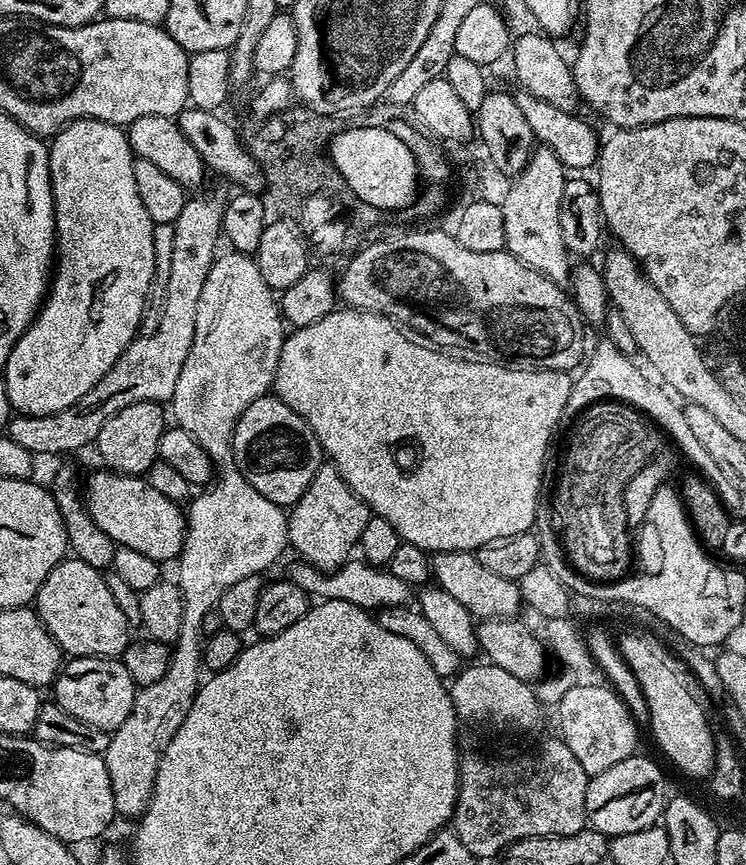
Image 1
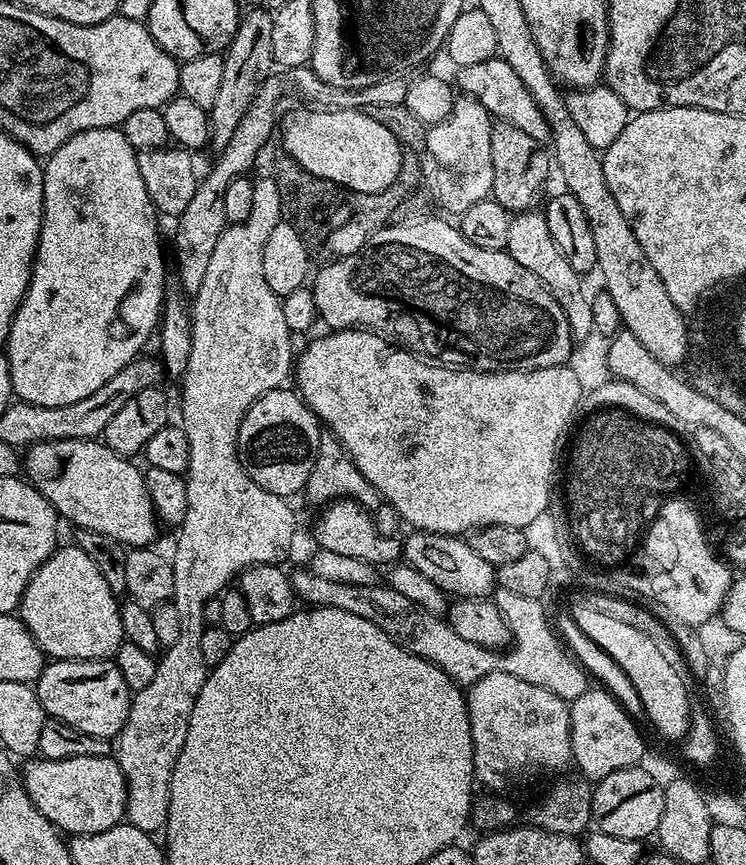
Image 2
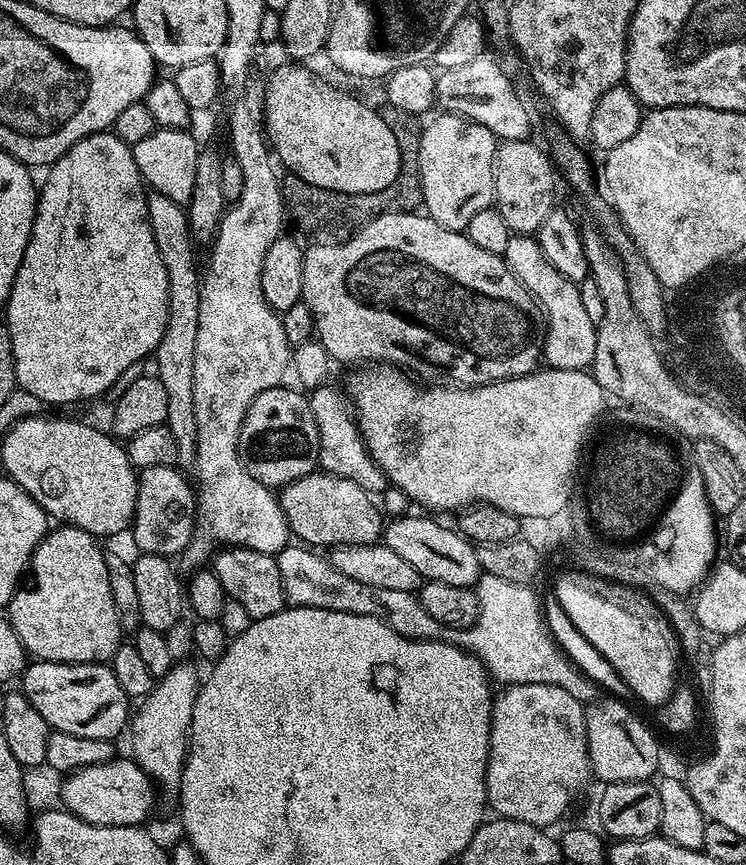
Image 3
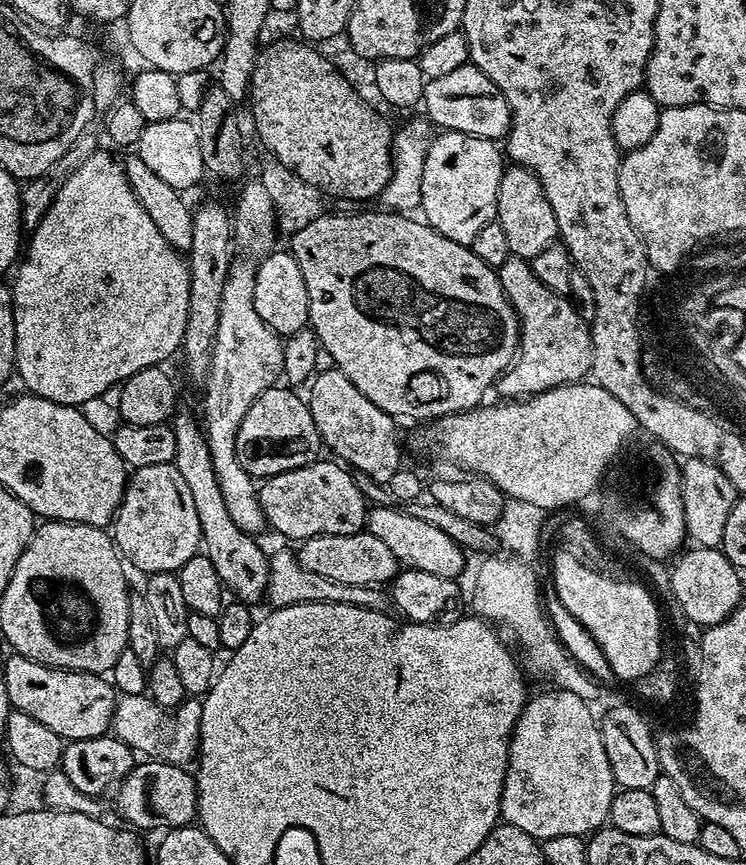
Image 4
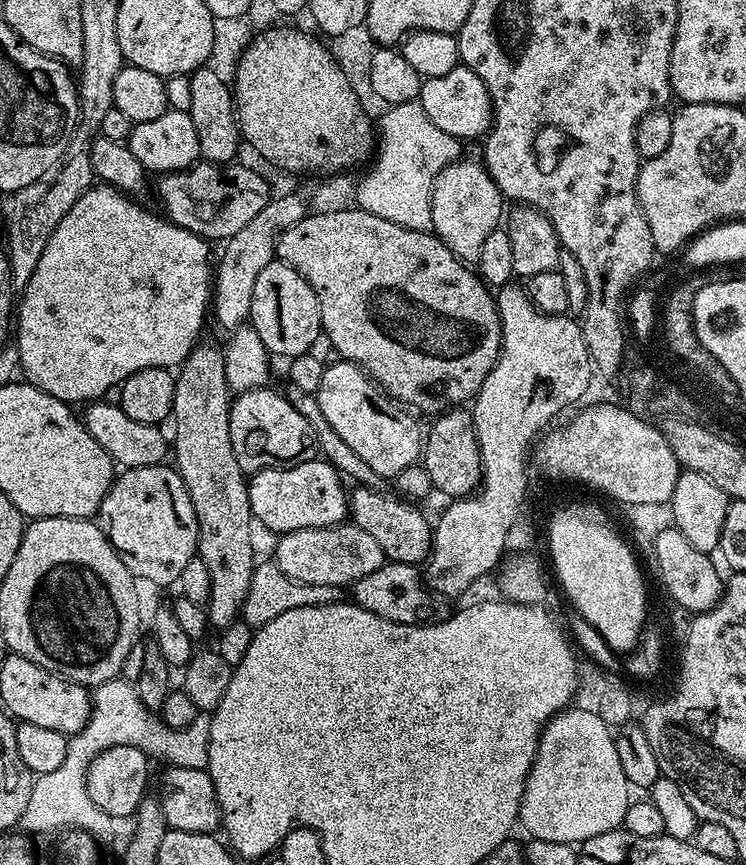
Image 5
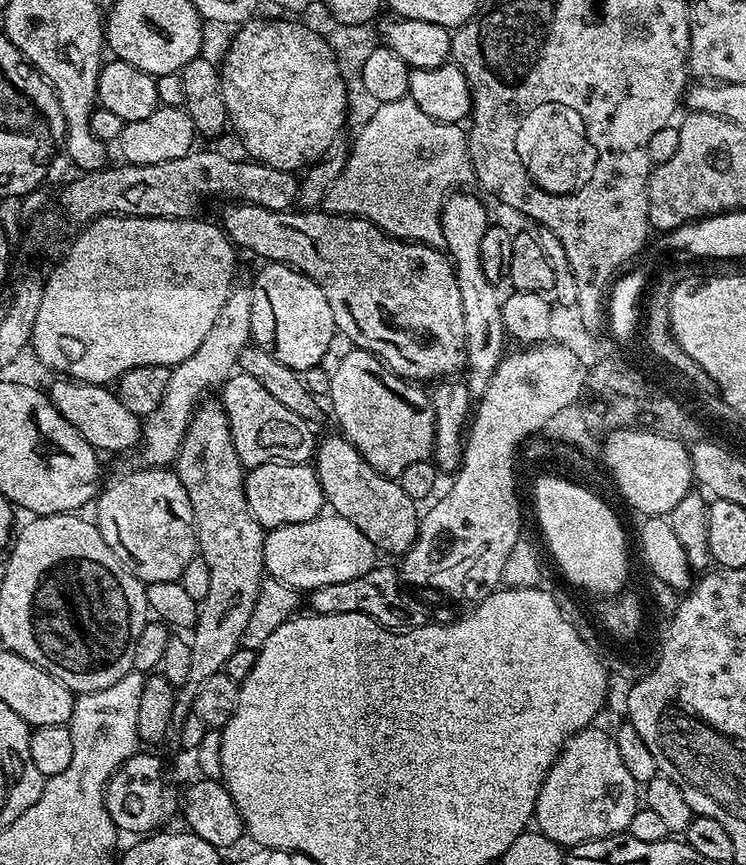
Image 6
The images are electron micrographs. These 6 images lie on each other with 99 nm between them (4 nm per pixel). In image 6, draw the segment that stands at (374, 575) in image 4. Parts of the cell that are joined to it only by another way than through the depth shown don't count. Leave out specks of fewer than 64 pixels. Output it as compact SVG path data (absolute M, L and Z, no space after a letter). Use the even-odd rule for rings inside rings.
M321 514L310 518L310 522L294 522L271 529L264 537L264 571L273 580L281 580L284 584L297 590L311 590L322 586L331 586L333 582L350 582L350 578L358 578L366 574L366 570L377 567L378 553L376 547L354 526L346 522L346 518L335 514Z

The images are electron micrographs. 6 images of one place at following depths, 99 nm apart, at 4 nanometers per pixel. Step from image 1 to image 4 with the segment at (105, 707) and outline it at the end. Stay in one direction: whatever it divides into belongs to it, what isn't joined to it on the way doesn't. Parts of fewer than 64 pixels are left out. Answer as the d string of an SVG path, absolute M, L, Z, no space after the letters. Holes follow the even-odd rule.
M15 654L9 657L9 660L2 664L2 671L6 674L6 694L10 694L10 702L15 711L30 714L30 718L42 722L42 726L50 726L50 730L54 730L54 734L58 734L65 742L98 738L111 729L118 693L103 675L95 672L71 672L65 668L50 668L46 664L39 664L30 658Z

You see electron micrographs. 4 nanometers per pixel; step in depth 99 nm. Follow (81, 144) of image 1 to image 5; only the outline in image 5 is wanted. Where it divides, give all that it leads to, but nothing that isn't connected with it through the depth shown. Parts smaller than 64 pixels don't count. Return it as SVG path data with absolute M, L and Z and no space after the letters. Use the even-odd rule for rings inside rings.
M107 182L97 183L95 186L88 189L88 191L82 194L82 198L78 198L78 202L74 202L74 206L70 206L70 210L66 210L66 218L62 218L62 222L58 222L58 226L54 230L54 234L50 234L50 242L46 242L46 250L42 250L42 258L38 258L38 266L34 266L34 274L30 274L30 282L22 289L22 295L18 300L18 311L14 316L14 346L20 351L20 362L19 367L22 372L25 372L27 383L33 384L36 388L41 388L46 394L50 394L54 398L63 400L69 405L76 406L79 400L83 402L96 402L104 396L108 391L115 389L117 386L124 383L126 378L130 378L130 374L138 374L138 370L146 370L147 368L167 368L169 370L175 369L184 363L184 360L191 353L191 350L197 344L197 341L201 339L202 334L200 331L204 328L204 315L209 315L210 312L210 297L214 292L214 256L208 253L210 248L209 241L205 240L204 237L194 234L190 230L180 228L177 224L172 223L171 220L165 218L163 215L157 214L155 216L152 212L147 212L140 204L135 204L135 199L129 198L125 193L121 192L119 188L112 187Z

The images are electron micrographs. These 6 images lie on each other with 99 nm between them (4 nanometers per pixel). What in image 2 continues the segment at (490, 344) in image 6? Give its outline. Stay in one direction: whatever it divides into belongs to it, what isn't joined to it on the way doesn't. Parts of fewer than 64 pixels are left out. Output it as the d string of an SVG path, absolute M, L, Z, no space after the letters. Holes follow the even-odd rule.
M457 95L452 101L450 114L442 122L431 125L428 132L428 156L436 167L436 200L448 212L459 214L470 210L474 202L489 199L494 182L494 162L490 162L490 134L494 120L486 106L472 96Z

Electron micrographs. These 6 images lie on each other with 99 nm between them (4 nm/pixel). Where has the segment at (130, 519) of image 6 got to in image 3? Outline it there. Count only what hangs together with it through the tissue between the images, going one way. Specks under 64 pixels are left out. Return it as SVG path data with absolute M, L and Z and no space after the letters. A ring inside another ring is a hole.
M176 466L139 469L130 537L140 547L141 553L176 558L192 541L192 534L196 530L196 494L189 477L187 480L182 473Z

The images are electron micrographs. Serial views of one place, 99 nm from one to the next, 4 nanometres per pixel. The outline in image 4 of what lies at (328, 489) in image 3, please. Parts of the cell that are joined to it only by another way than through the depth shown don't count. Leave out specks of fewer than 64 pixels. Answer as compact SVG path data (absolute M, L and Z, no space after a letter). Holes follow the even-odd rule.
M317 458L301 468L274 474L259 485L260 505L269 529L273 528L274 531L281 532L286 539L296 540L295 542L303 542L322 534L354 534L365 531L370 508L362 490L355 485L353 473L335 459L324 459Z

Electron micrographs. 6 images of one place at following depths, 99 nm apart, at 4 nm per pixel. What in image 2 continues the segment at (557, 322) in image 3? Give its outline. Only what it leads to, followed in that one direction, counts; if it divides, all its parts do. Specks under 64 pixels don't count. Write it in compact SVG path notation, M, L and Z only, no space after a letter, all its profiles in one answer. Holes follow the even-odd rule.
M529 210L513 215L510 222L510 234L506 238L506 251L509 256L518 262L518 266L526 266L530 274L538 277L550 290L550 294L562 306L566 318L570 324L570 330L577 341L586 338L594 329L594 314L590 314L592 301L589 293L584 293L584 284L581 273L566 262L562 250L554 246L554 238L550 238L550 226L546 226L546 218L543 211Z

